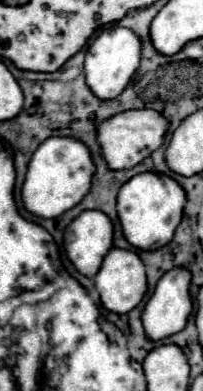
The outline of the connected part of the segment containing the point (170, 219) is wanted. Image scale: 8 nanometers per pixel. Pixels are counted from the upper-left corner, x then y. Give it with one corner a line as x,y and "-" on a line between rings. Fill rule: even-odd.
139,173
131,177
117,195
117,215
125,233
125,239
137,249
161,249
165,247
183,217
183,207
187,203
185,189
169,175
159,173

